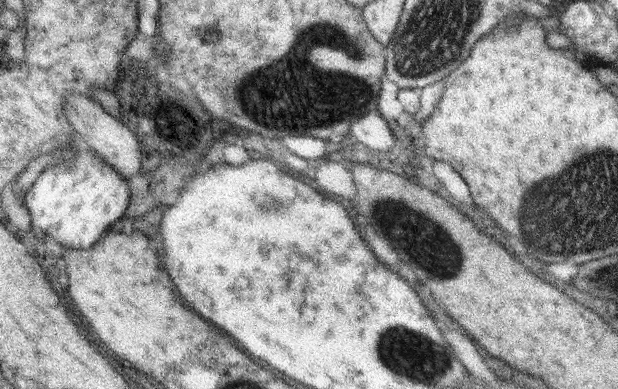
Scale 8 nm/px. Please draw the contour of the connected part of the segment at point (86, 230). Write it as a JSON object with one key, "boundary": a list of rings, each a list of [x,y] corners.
{"boundary":[[[74,145],[69,146],[73,161],[71,168],[57,159],[54,165],[44,168],[33,184],[27,189],[24,196],[24,205],[31,219],[31,228],[38,229],[40,233],[52,237],[62,248],[90,249],[104,234],[122,217],[128,205],[128,186],[111,167],[108,167],[98,156],[90,150],[78,150]]]}

